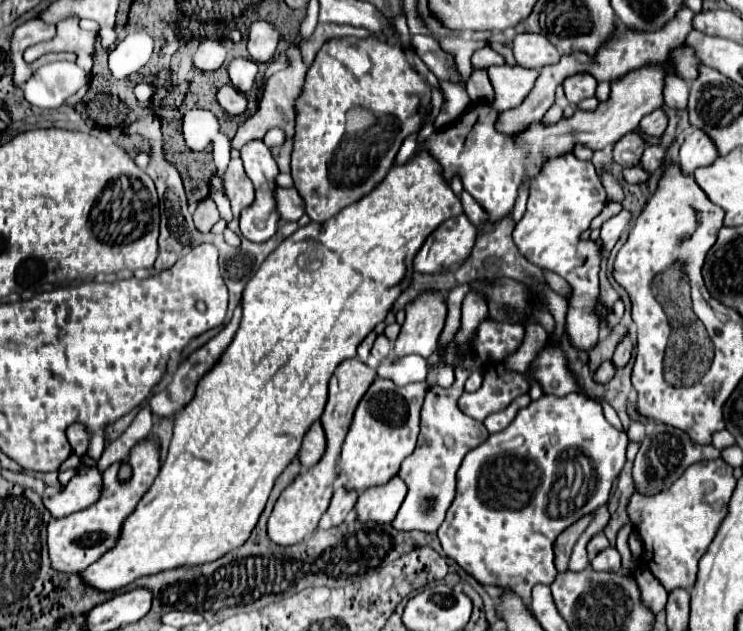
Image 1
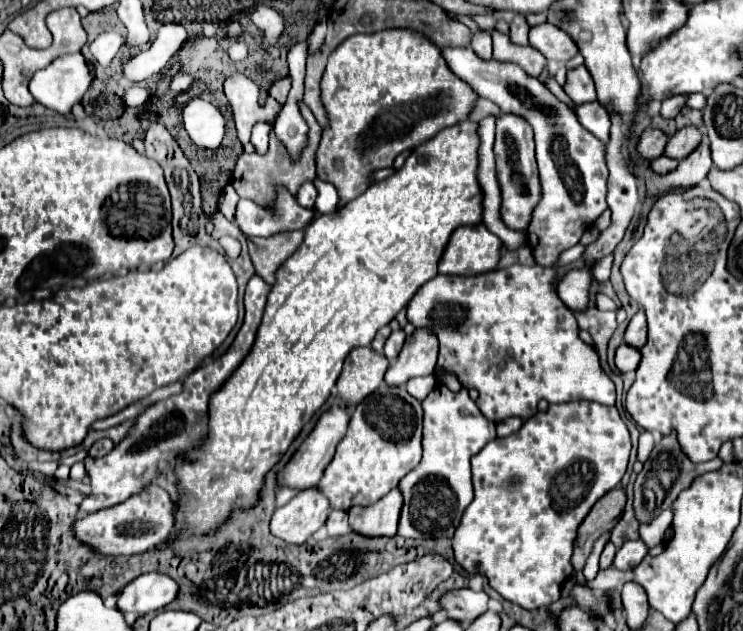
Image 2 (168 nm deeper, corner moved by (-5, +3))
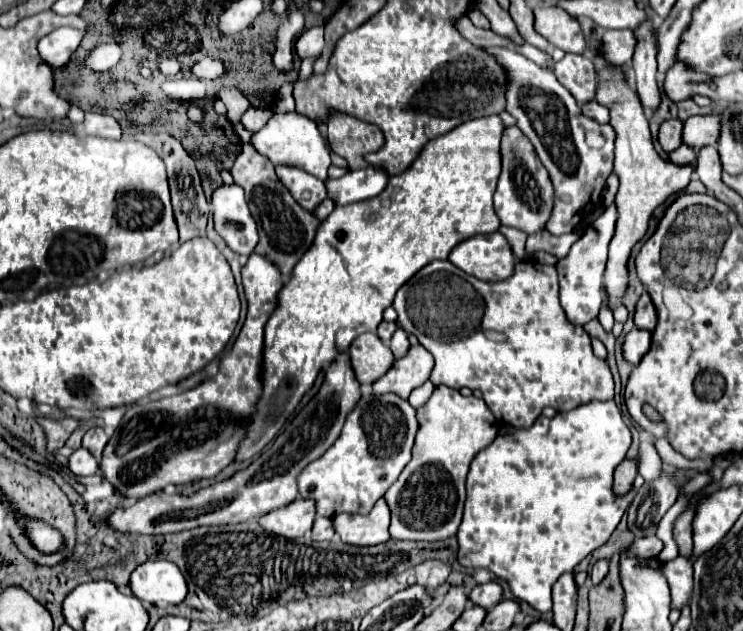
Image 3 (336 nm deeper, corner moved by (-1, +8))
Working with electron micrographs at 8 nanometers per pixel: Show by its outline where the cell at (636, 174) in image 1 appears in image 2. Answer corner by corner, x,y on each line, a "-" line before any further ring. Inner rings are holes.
660,156
660,158
650,160
650,170
656,172
656,174
668,174
668,172
672,172
676,166
678,166
678,162
672,160
672,158
666,158
666,156

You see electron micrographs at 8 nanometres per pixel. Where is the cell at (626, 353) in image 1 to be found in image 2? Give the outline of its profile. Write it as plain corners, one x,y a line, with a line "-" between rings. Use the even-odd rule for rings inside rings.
640,310
626,328
626,344
634,348
642,348
644,342
646,342
646,322
644,322
644,312

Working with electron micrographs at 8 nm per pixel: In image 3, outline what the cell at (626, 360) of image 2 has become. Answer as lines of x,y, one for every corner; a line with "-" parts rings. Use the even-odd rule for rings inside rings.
638,327
632,329
632,331
626,335
626,341
624,341
624,357
626,357
632,365
638,365
640,359
648,353
650,343
652,343
652,331
638,329

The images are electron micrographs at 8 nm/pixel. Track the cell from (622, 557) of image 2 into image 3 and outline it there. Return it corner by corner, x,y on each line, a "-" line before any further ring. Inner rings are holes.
642,537
642,539
636,539
632,543
632,547
636,549
636,553
640,553
640,557
658,557
658,553
662,551
662,541
658,537

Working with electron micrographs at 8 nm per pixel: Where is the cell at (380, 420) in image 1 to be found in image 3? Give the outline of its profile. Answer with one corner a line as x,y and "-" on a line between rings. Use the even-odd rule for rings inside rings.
362,387
362,399
348,415
342,435
332,449
312,461
312,465
306,465
298,475
298,495
314,499
316,515
322,517
338,513
368,515
408,465
416,431
416,409
408,401
400,401
400,397
388,393
376,397
370,387

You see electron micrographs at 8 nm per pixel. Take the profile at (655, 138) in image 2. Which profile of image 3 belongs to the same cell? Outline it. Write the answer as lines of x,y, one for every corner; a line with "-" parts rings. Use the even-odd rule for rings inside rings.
668,119
662,123
658,139
660,139
660,145
664,151
670,153
682,145
682,127
684,127
684,123
680,119

